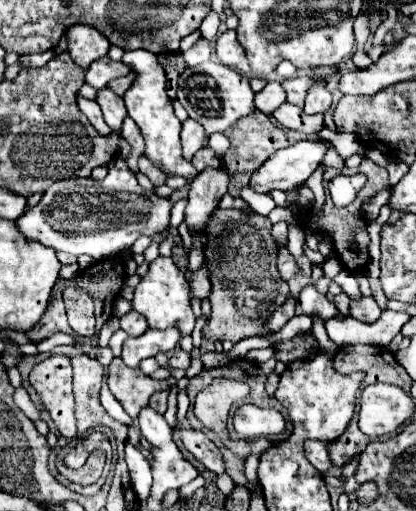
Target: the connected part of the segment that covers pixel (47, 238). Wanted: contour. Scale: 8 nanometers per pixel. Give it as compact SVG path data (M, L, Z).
M113 158L105 180L95 178L65 178L57 180L41 198L41 202L29 208L19 220L19 230L55 250L73 256L93 256L95 260L107 260L115 254L129 250L139 236L153 236L169 228L169 216L173 204L169 198L161 198L155 190L141 190L135 174L127 168L123 158Z

